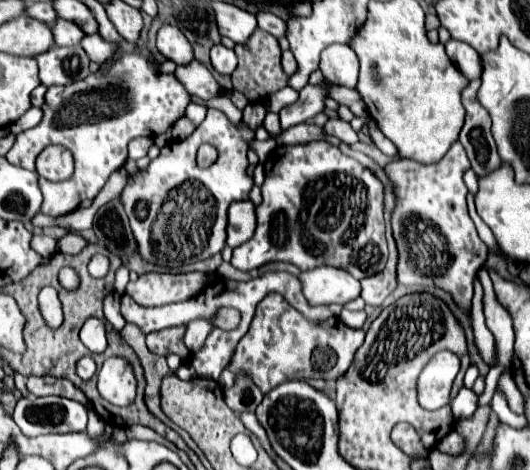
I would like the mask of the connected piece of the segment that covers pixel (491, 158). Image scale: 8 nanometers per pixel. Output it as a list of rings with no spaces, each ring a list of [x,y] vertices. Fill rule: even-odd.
[[[470,81],[462,91],[466,123],[460,131],[460,143],[466,149],[472,171],[480,179],[480,177],[486,177],[492,171],[496,171],[502,165],[502,161],[496,151],[496,143],[492,139],[490,117],[486,115],[486,109],[476,99],[478,87],[480,87],[480,81]]]

